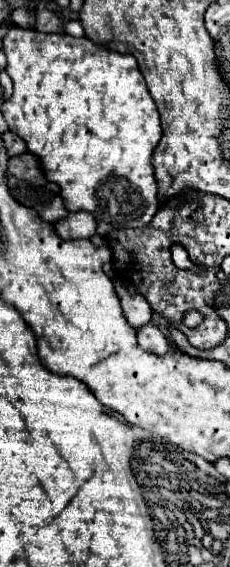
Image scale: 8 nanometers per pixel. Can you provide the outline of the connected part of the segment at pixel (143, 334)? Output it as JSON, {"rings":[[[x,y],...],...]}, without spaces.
{"rings":[[[146,325],[138,329],[138,343],[144,347],[144,351],[152,351],[156,355],[166,355],[170,351],[166,335],[156,325]]]}

